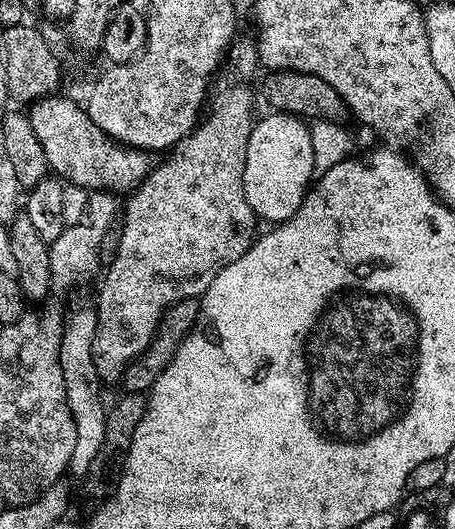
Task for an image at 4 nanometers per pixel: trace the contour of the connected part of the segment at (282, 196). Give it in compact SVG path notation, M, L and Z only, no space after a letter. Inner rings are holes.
M269 113L266 119L258 118L251 129L251 141L247 141L247 161L243 165L243 193L258 220L276 225L291 218L314 179L309 123L288 113Z

